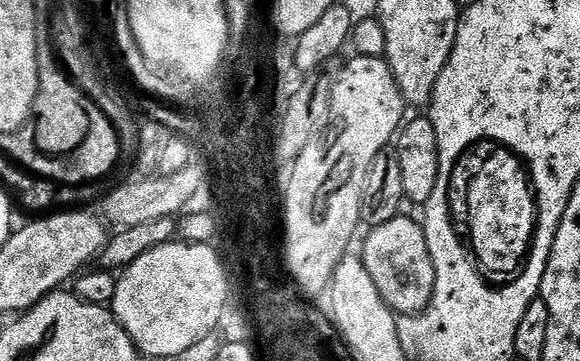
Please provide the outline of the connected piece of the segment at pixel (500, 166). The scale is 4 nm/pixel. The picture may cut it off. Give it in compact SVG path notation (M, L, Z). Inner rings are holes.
M469 144L462 149L451 175L472 175L472 181L466 183L466 187L449 181L444 183L451 208L464 211L464 219L460 215L453 219L451 216L448 233L458 241L466 241L467 247L470 241L478 244L478 255L482 255L488 265L488 279L498 281L502 273L518 273L520 269L528 271L541 227L536 227L532 221L535 199L532 199L530 179L525 178L521 168L521 158L514 157L509 150L500 150L500 145ZM518 263L522 267L516 267Z

